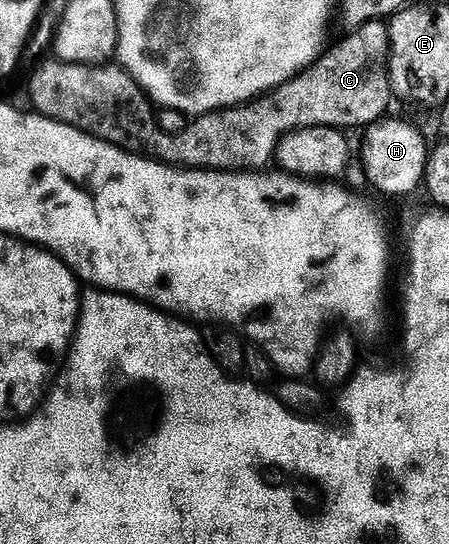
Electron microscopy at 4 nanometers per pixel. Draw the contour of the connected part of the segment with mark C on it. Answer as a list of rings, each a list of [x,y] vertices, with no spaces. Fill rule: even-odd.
[[[382,19],[368,20],[363,25],[355,28],[353,31],[347,32],[348,35],[339,45],[331,44],[319,56],[310,68],[305,69],[297,77],[293,77],[288,83],[281,85],[279,89],[273,90],[245,105],[235,105],[233,109],[217,109],[214,113],[203,113],[195,116],[193,120],[187,124],[186,130],[183,133],[165,133],[158,122],[158,113],[155,106],[152,104],[149,97],[143,93],[142,88],[130,78],[130,74],[122,68],[118,63],[107,63],[105,65],[73,65],[67,61],[59,61],[57,59],[49,59],[34,74],[30,77],[30,101],[33,112],[42,114],[43,117],[58,121],[62,125],[71,125],[80,131],[84,131],[88,135],[92,135],[96,139],[100,139],[104,143],[114,145],[117,149],[122,149],[125,153],[137,153],[143,157],[148,157],[152,161],[161,161],[164,165],[173,165],[179,169],[204,169],[204,170],[235,170],[235,171],[262,171],[267,168],[266,164],[271,164],[274,161],[274,153],[278,150],[280,139],[294,129],[307,129],[308,127],[332,127],[333,129],[341,129],[343,131],[351,131],[350,129],[361,130],[363,127],[373,125],[375,121],[381,121],[387,116],[386,108],[392,102],[392,90],[390,88],[390,31],[387,22]]]

